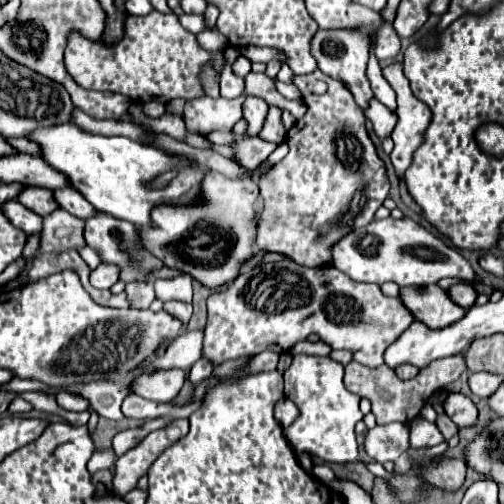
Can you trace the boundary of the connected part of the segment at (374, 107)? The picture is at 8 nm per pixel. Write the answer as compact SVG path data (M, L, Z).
M375 97L371 99L369 109L365 109L365 117L373 123L373 129L381 139L389 137L393 127L395 127L395 123L397 123L397 115L391 113L385 105L381 105Z

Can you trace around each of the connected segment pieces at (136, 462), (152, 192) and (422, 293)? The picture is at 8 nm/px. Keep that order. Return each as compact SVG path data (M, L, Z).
M186 418L173 421L169 427L153 431L143 439L139 447L129 451L129 457L119 457L115 465L115 477L113 477L113 491L121 497L127 495L137 487L137 481L147 473L151 463L177 439L189 432L189 420Z
M73 123L51 125L45 129L35 129L27 135L29 141L37 143L41 149L41 159L45 159L53 169L65 173L71 187L79 191L97 211L109 213L117 219L131 221L133 225L149 225L149 213L155 203L183 203L193 201L199 193L201 179L205 175L203 169L181 169L179 175L165 189L149 189L147 183L157 175L165 173L177 165L177 157L167 155L161 149L151 145L137 143L127 137L107 137L85 133Z
M425 285L425 289L405 287L399 291L399 297L413 317L429 329L447 327L465 315L465 309L453 305L449 295L439 285Z

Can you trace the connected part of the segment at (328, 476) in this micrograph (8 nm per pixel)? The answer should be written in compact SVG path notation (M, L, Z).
M313 465L313 469L309 471L309 475L313 475L313 477L319 477L319 481L321 483L329 483L329 481L333 481L333 471L329 469L329 465Z

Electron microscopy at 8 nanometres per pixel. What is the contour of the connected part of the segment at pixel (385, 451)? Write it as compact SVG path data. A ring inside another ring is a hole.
M377 425L365 435L365 453L377 461L395 461L403 451L409 449L409 429L407 425Z

